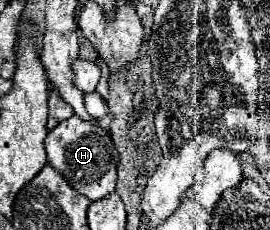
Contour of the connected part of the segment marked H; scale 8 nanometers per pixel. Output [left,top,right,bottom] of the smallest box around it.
[45,114,119,200]

